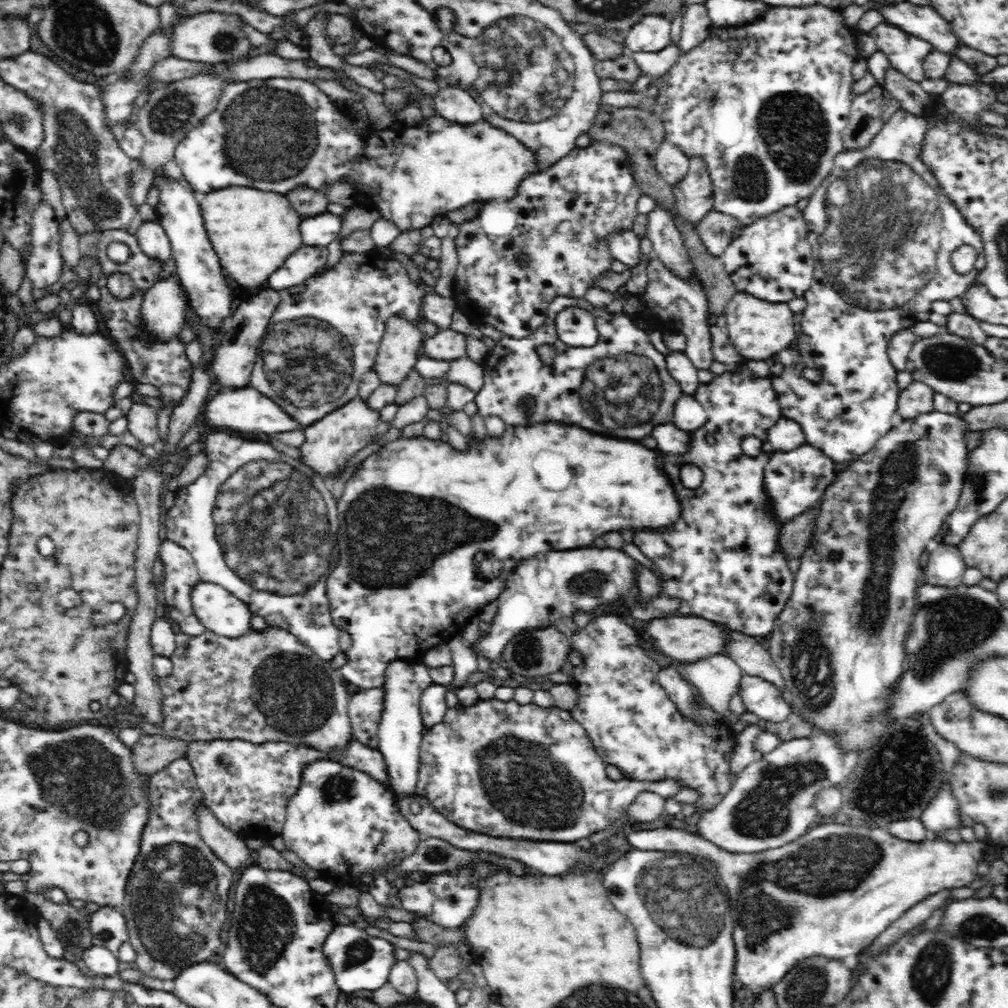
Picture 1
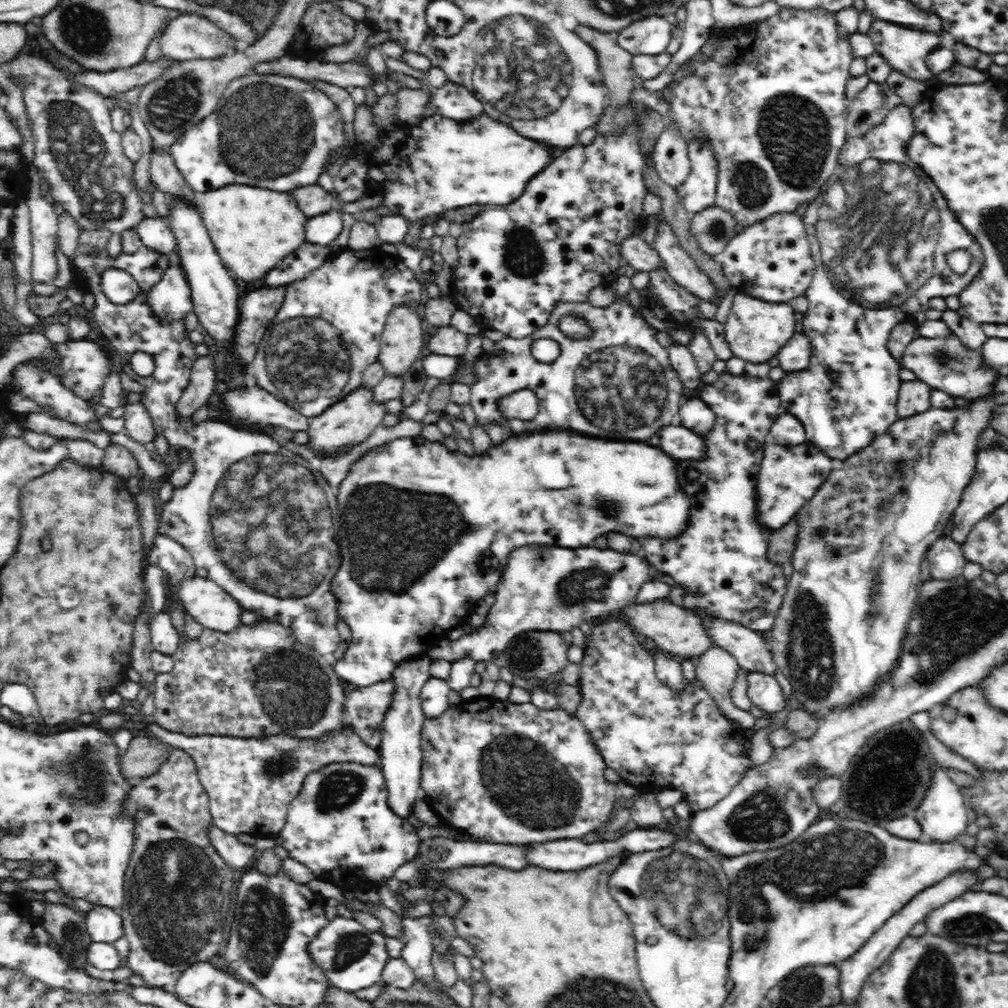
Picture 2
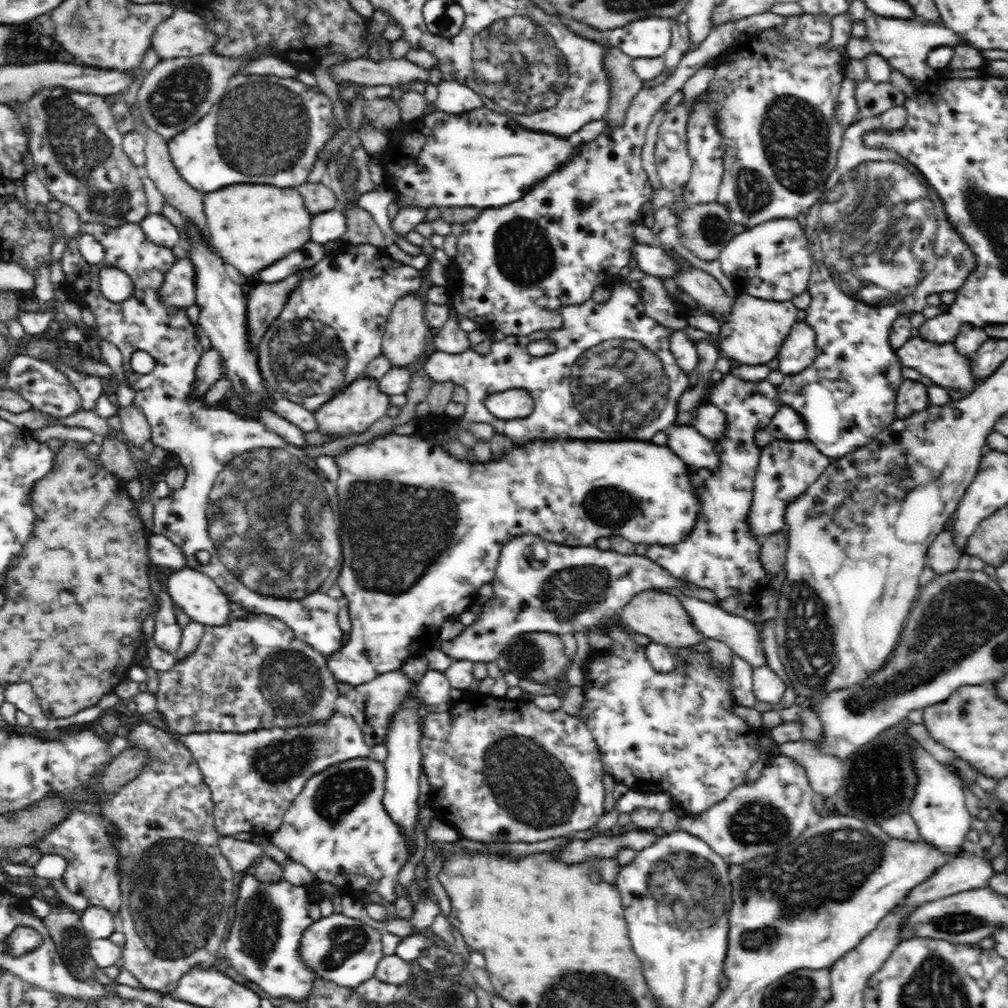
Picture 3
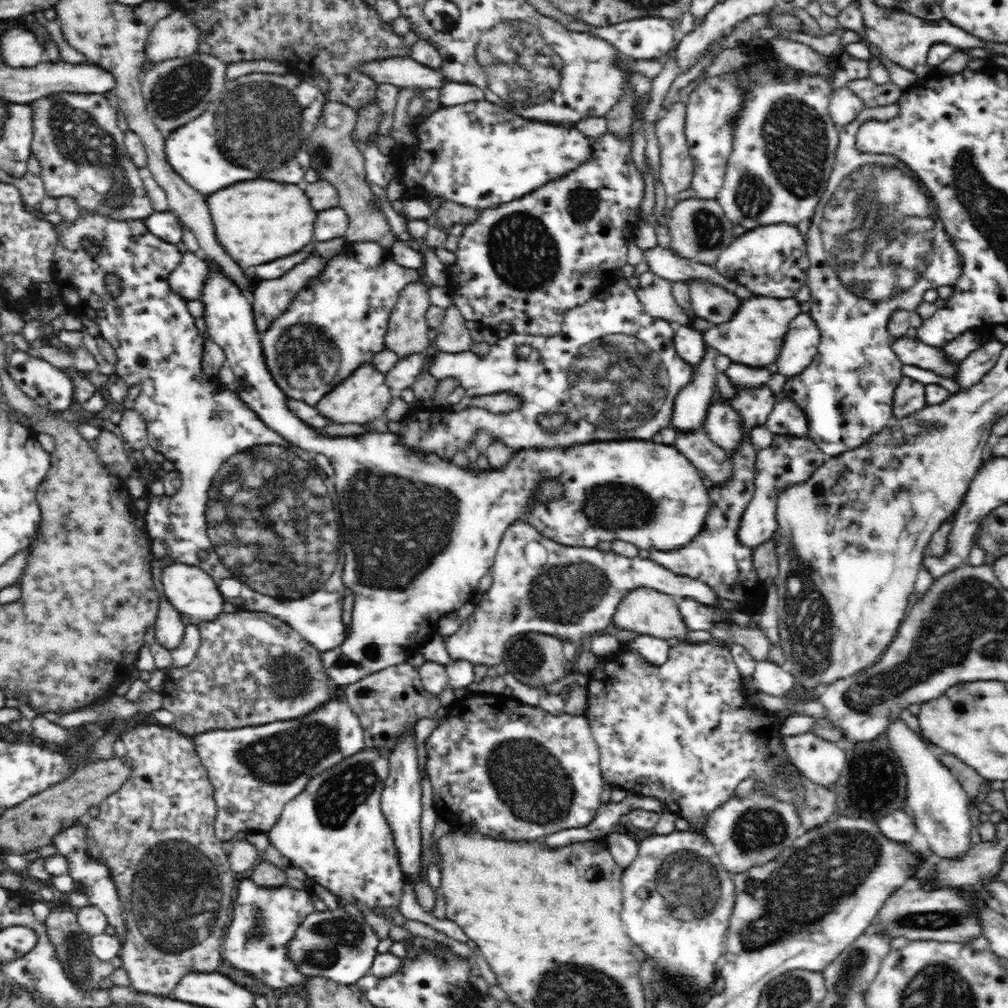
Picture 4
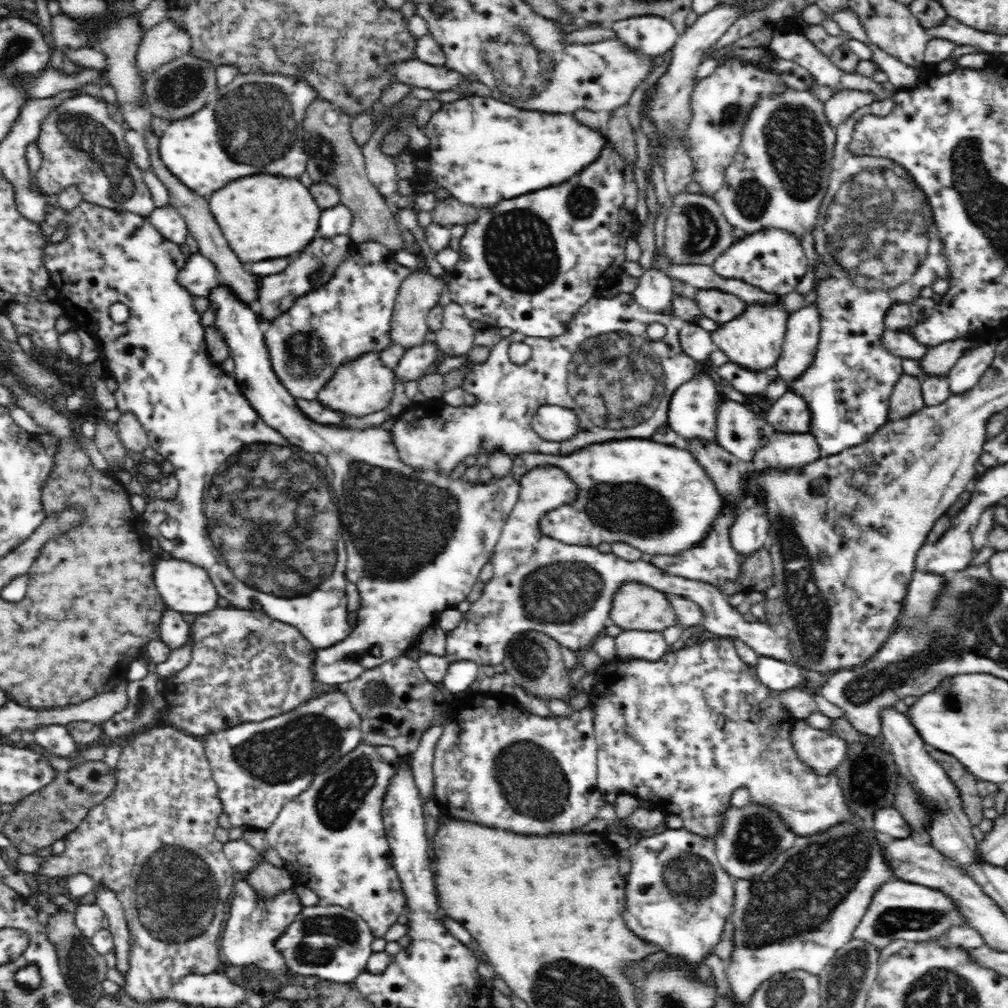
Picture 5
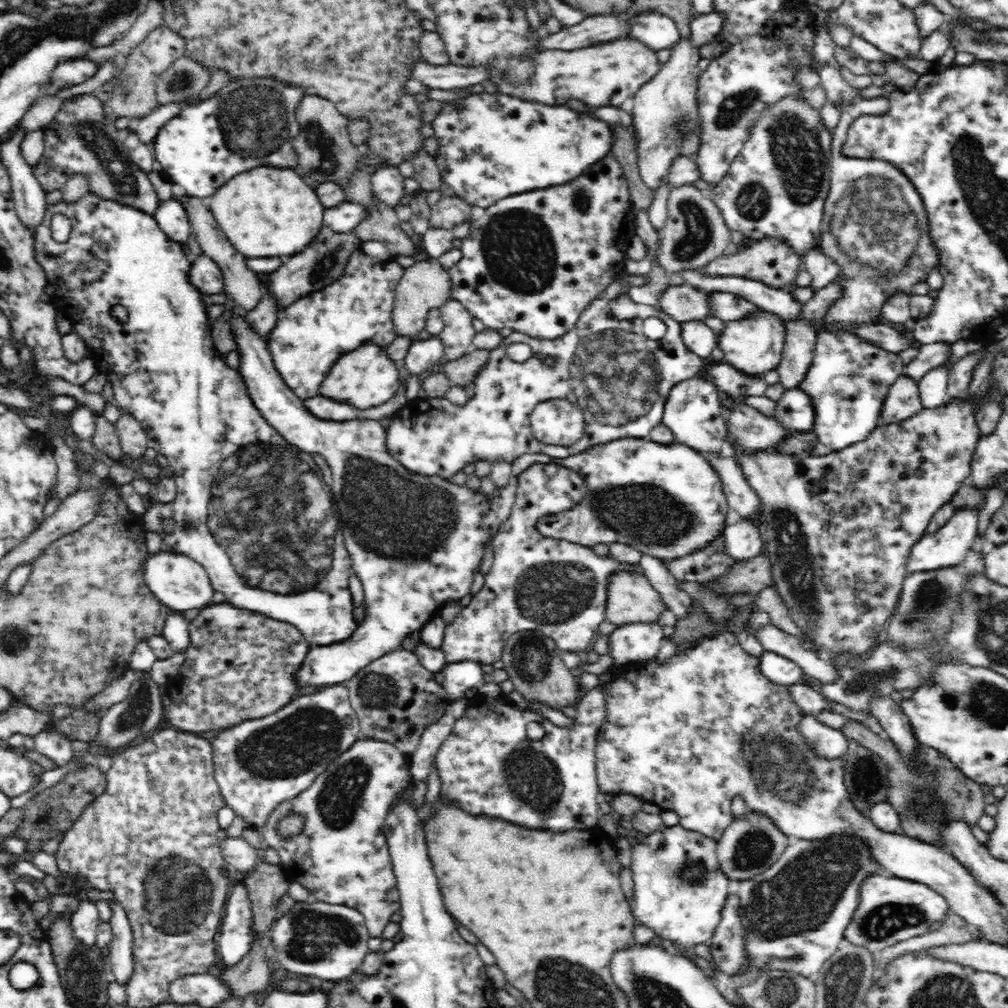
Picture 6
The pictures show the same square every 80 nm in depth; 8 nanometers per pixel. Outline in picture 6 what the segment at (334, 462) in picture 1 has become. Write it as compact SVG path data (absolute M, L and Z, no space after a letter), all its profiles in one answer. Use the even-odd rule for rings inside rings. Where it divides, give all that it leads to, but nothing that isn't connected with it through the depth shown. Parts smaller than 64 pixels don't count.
M369 342L360 344L358 348L344 354L334 366L331 366L330 372L319 386L318 394L346 403L357 410L368 410L388 402L398 392L398 371L394 367L394 362L388 359L385 348Z

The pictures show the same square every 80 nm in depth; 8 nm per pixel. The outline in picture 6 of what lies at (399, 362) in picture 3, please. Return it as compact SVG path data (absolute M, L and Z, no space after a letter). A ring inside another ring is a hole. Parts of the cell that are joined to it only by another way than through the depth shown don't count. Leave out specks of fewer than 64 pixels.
M418 262L403 271L402 279L395 290L395 302L393 307L393 324L398 338L409 338L411 342L419 341L418 334L426 327L426 318L430 310L440 309L448 301L452 282L449 272L446 272L438 262Z

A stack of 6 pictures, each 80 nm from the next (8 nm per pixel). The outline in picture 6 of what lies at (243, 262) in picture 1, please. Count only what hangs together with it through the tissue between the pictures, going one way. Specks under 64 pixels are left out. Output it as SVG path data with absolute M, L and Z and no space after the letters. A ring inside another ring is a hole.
M257 166L237 174L211 197L211 213L232 246L246 258L270 258L302 252L323 226L325 208L316 190L298 178L292 168Z

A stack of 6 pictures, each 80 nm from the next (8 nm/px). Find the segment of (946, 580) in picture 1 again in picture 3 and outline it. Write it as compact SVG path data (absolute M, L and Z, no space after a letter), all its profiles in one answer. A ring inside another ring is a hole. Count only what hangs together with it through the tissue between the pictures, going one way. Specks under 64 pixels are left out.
M942 531L931 542L927 550L928 566L937 574L943 575L958 570L958 565L966 561L962 549L955 546L950 531Z

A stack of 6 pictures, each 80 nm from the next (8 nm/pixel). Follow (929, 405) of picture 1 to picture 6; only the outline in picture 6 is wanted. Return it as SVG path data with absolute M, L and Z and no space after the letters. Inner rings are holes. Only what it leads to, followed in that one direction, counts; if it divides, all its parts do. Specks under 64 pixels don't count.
M906 375L896 379L884 399L881 424L888 425L907 420L925 408L917 382L918 380Z

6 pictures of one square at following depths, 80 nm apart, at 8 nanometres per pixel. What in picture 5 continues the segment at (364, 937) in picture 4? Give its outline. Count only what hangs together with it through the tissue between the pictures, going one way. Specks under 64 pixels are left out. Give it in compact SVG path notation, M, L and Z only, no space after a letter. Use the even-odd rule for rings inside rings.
M320 904L318 906L304 907L299 915L287 926L285 933L275 940L275 947L282 953L287 968L306 978L318 978L337 983L352 983L355 978L367 968L367 960L373 952L372 942L375 936L368 923L354 911L337 905Z

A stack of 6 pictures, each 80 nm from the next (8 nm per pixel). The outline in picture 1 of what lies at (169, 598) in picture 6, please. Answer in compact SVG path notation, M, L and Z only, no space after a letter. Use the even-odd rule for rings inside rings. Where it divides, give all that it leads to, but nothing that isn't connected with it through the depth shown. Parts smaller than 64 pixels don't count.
M202 582L191 590L194 614L205 630L226 638L241 637L252 631L252 611L244 600L240 600L223 586Z

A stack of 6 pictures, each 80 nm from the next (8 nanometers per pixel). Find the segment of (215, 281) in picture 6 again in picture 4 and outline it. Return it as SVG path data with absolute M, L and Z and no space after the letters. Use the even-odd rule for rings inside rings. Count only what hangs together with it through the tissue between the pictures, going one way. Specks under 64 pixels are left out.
M184 253L180 264L170 274L169 286L187 303L196 301L201 296L208 274L208 265L202 261L200 253Z

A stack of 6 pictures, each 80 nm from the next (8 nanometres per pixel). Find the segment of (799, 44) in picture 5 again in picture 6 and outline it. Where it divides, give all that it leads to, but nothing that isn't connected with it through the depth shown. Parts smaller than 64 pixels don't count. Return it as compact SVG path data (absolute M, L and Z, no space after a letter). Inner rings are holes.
M814 57L814 62L810 62L810 66L811 66L811 67L812 67L812 68L814 68L814 70L817 70L817 71L816 71L816 72L817 72L817 73L818 73L818 75L819 75L819 76L820 76L820 81L819 81L819 84L820 84L820 85L822 85L822 88L824 88L824 90L826 90L826 96L827 96L827 102L843 102L843 103L844 103L844 104L845 104L845 107L844 107L844 112L843 112L843 113L842 113L842 115L841 115L841 118L840 118L840 121L839 121L839 123L838 123L838 125L837 125L837 126L836 126L836 127L835 127L835 128L834 128L834 129L833 129L833 130L832 130L832 131L831 131L831 133L832 133L832 138L833 138L833 139L832 139L832 144L831 144L831 161L830 161L830 164L829 164L829 165L830 165L830 170L831 170L831 178L830 178L830 182L829 182L829 191L828 191L828 194L827 194L827 197L826 197L826 200L825 200L825 205L824 205L824 214L823 214L823 216L822 216L822 226L821 226L821 231L822 231L822 234L821 234L821 240L820 240L820 251L821 251L821 253L822 253L822 254L825 254L825 255L826 255L826 256L828 256L828 257L830 257L830 259L832 259L832 261L834 261L834 263L836 263L836 265L838 265L838 267L840 267L840 273L839 273L839 276L838 276L838 277L837 277L837 278L836 278L836 279L835 279L835 280L833 280L833 282L832 282L832 283L831 283L831 284L837 284L837 286L839 286L839 288L841 288L841 290L842 290L842 295L841 295L841 296L840 296L840 298L839 298L839 300L836 300L836 302L834 302L834 305L831 305L831 306L830 306L830 309L829 309L829 310L828 310L828 311L827 311L827 314L826 314L826 315L825 315L825 316L824 316L824 317L823 317L823 320L822 320L822 324L821 324L821 328L820 328L820 330L819 330L819 332L818 332L818 336L817 336L817 342L816 342L816 347L815 347L815 350L814 350L814 357L813 357L813 361L812 361L812 362L811 362L811 363L810 363L810 364L809 364L809 365L810 365L810 368L809 368L809 369L808 369L808 370L807 370L807 372L806 372L806 376L804 376L804 380L801 380L801 381L800 381L800 384L798 384L798 386L797 386L797 388L798 388L798 389L802 389L802 390L803 390L803 391L805 391L805 393L806 393L806 394L809 394L809 395L810 395L810 398L811 398L811 399L812 399L812 401L813 401L813 408L814 408L814 413L815 413L815 422L814 422L814 425L813 425L813 430L812 430L812 432L814 432L814 434L815 434L815 435L816 435L816 436L817 436L817 437L818 437L818 442L820 442L820 444L824 444L824 446L826 446L826 448L828 448L828 450L831 450L831 452L832 452L832 453L835 453L835 452L836 452L836 451L839 451L839 450L842 450L842 449L843 449L843 448L846 448L846 447L847 447L847 446L852 446L852 444L854 444L854 443L855 443L855 442L862 442L862 441L863 441L863 439L865 439L865 438L868 438L868 435L869 435L869 434L870 434L870 433L871 433L871 431L873 431L873 430L874 430L874 429L875 429L875 428L876 428L876 427L879 427L879 426L880 426L880 424L881 424L881 423L882 423L882 408L883 408L883 404L884 404L884 399L885 399L885 398L886 398L886 395L887 395L887 394L888 394L888 391L889 391L889 388L890 388L890 386L892 386L892 384L894 384L894 382L896 382L896 379L897 379L897 378L898 378L898 377L899 377L899 376L902 376L902 375L904 375L904 370L905 370L905 365L904 365L904 364L903 364L903 363L902 363L902 359L901 359L901 358L900 358L900 357L898 357L898 356L897 356L897 355L896 355L896 354L893 354L893 353L892 353L892 352L888 352L888 351L886 351L886 350L883 350L883 349L882 349L882 348L881 348L881 347L878 347L878 346L875 346L875 345L874 345L874 344L872 344L872 343L870 343L870 341L868 341L868 340L866 340L866 339L862 339L862 338L860 338L860 337L858 337L858 334L856 334L856 333L855 333L855 332L853 332L853 330L854 330L854 329L855 329L855 328L856 328L856 327L859 327L859 326L860 326L860 325L876 325L876 324L880 324L880 323L881 323L881 322L880 322L880 320L879 320L879 317L880 317L880 316L881 316L881 314L882 314L882 308L884 308L884 306L886 306L886 302L888 302L888 298L890 298L890 297L892 297L892 296L896 296L896 294L906 294L906 295L907 295L907 296L910 296L910 295L913 295L913 294L914 294L914 288L913 288L913 287L914 287L914 286L916 286L916 284L920 284L920 282L925 282L925 283L926 283L926 279L928 279L928 274L930 274L930 270L932 270L932 269L933 269L933 268L934 268L934 267L936 267L936 268L938 268L938 264L939 264L939 256L938 256L938 255L937 255L937 253L936 253L936 248L935 248L935 244L934 244L934 243L933 243L933 242L932 242L932 241L931 241L931 239L930 239L930 235L929 235L929 231L928 231L928 226L929 226L929 218L928 218L928 217L927 217L927 212L926 212L926 209L925 209L925 208L924 208L924 205L923 205L923 200L922 200L922 197L920 197L920 196L919 196L919 192L918 192L918 191L917 191L917 190L916 190L916 189L915 189L915 186L914 186L914 185L913 185L913 184L912 184L912 182L910 182L910 179L909 179L909 178L908 178L908 177L907 177L907 176L906 176L906 175L905 175L905 174L904 174L904 173L903 173L903 172L902 172L902 171L901 171L901 170L900 170L900 169L899 169L899 168L898 168L898 167L897 167L897 166L894 166L894 165L893 165L893 164L892 164L892 163L891 163L891 162L888 162L888 161L886 161L886 160L876 160L876 159L852 159L852 158L850 158L850 157L845 157L845 156L844 156L844 154L843 154L843 153L842 153L842 148L843 148L843 146L844 146L844 143L845 143L845 142L846 142L846 139L847 139L847 132L848 132L848 129L849 129L849 126L850 126L850 125L851 125L851 124L852 124L852 123L853 123L853 122L854 122L854 120L856 120L856 118L858 118L858 117L859 117L859 116L862 116L862 115L870 115L870 114L874 114L874 115L883 115L883 114L886 114L886 111L887 111L887 110L888 110L888 109L889 109L889 106L890 106L890 101L889 101L889 98L888 98L888 97L876 97L876 98L874 98L874 99L872 99L872 100L864 100L864 99L860 99L860 98L859 98L859 97L858 97L858 89L855 89L855 88L852 88L852 87L850 87L850 85L848 85L848 83L846 83L846 81L844 81L844 80L843 80L843 77L842 77L842 74L841 74L841 69L840 69L840 68L839 68L839 67L838 67L838 66L837 66L837 65L836 65L836 64L834 64L834 63L833 63L833 61L832 61L832 62L830 62L830 63L827 63L827 64L825 64L825 65L821 65L821 66L820 66L820 68L816 68L816 67L813 67L813 64L814 64L814 63L816 63L816 64L818 64L818 63L817 63L817 62L816 62L816 61L815 61L815 57Z

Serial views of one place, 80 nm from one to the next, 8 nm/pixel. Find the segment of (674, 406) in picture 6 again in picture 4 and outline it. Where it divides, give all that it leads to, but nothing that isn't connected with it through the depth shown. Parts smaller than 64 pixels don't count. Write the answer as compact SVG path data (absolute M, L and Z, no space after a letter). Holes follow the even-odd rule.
M705 347L702 360L694 366L693 379L675 398L671 423L677 432L692 433L704 426L709 406L716 402L716 356L719 353L714 348Z

